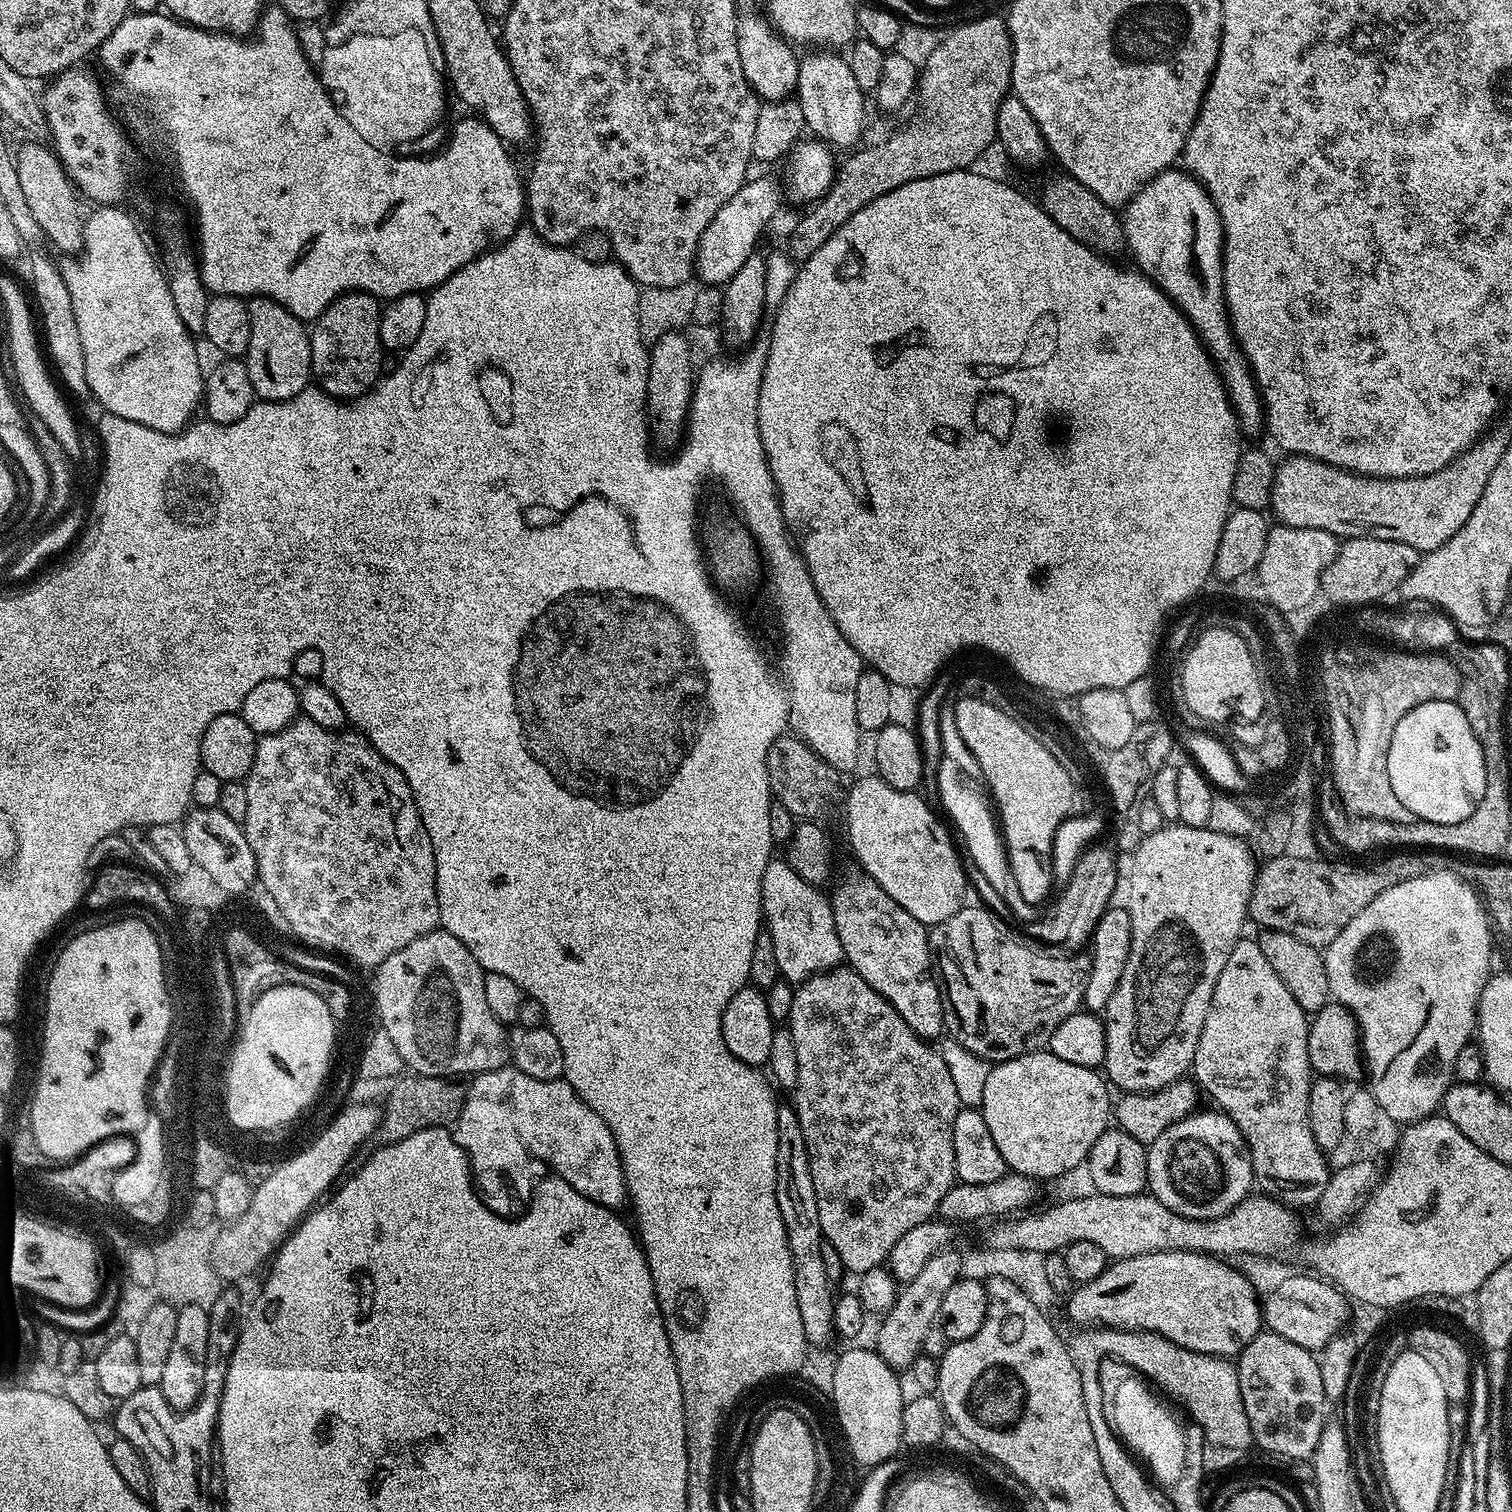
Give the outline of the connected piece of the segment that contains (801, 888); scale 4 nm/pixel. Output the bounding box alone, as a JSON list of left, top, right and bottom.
[762,858,844,986]

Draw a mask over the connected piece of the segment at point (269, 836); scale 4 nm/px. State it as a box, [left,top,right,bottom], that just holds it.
[242,718,440,966]

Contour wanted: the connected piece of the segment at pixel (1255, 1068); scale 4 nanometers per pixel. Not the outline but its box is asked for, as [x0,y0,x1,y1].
[1190,938,1330,1210]

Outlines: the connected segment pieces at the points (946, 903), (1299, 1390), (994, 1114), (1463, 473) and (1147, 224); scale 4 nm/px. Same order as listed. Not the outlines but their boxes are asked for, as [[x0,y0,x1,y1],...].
[[846,774,966,926],[1235,1330,1326,1460],[978,1050,1114,1182],[1271,428,1510,554],[1122,171,1264,433]]

